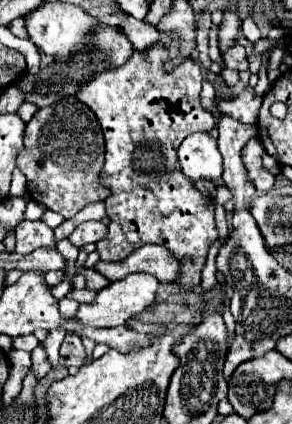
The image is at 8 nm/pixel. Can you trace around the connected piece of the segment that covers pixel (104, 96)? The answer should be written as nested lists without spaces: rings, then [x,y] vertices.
[[[162,43],[134,51],[124,65],[92,73],[76,91],[76,97],[98,117],[106,139],[106,163],[100,179],[112,191],[104,201],[110,225],[108,235],[96,243],[96,251],[102,261],[118,261],[146,243],[158,243],[176,255],[198,259],[198,263],[186,263],[186,271],[176,281],[200,283],[208,247],[218,237],[214,203],[182,175],[176,151],[188,135],[214,127],[212,113],[200,103],[200,65],[190,55],[178,55],[174,71],[166,71],[168,53]]]

